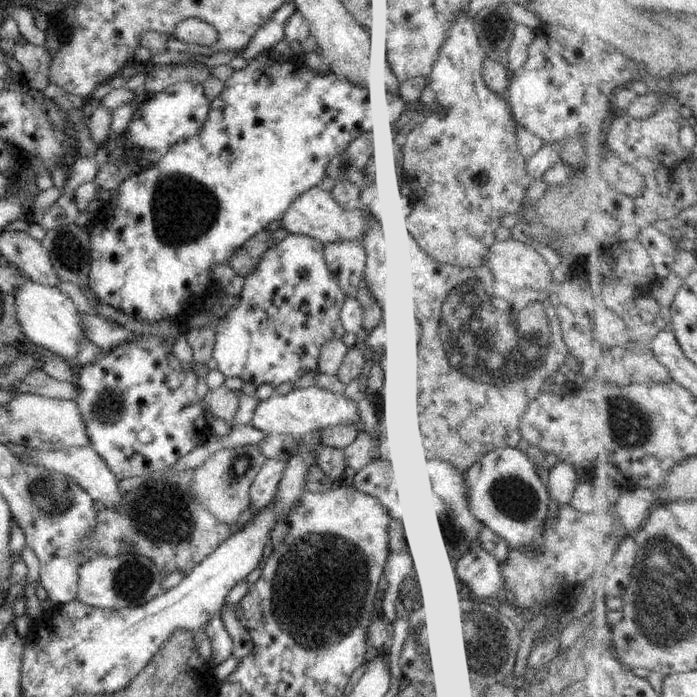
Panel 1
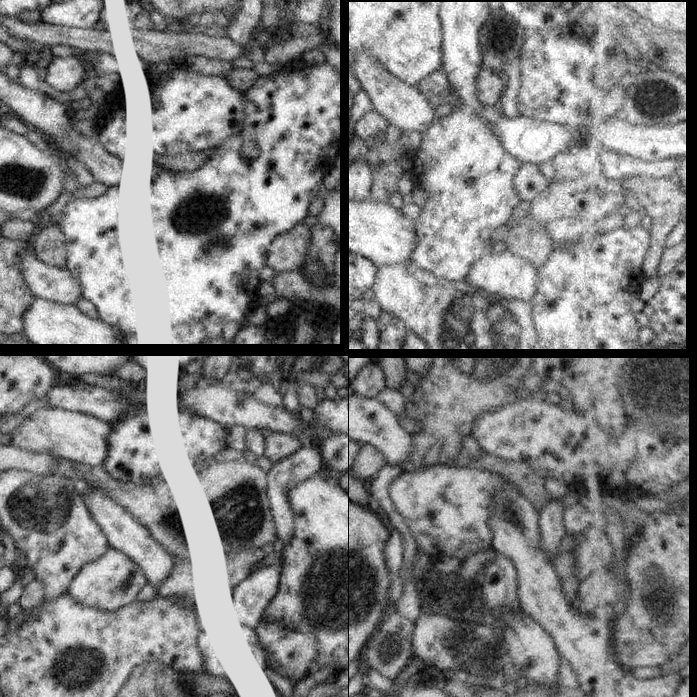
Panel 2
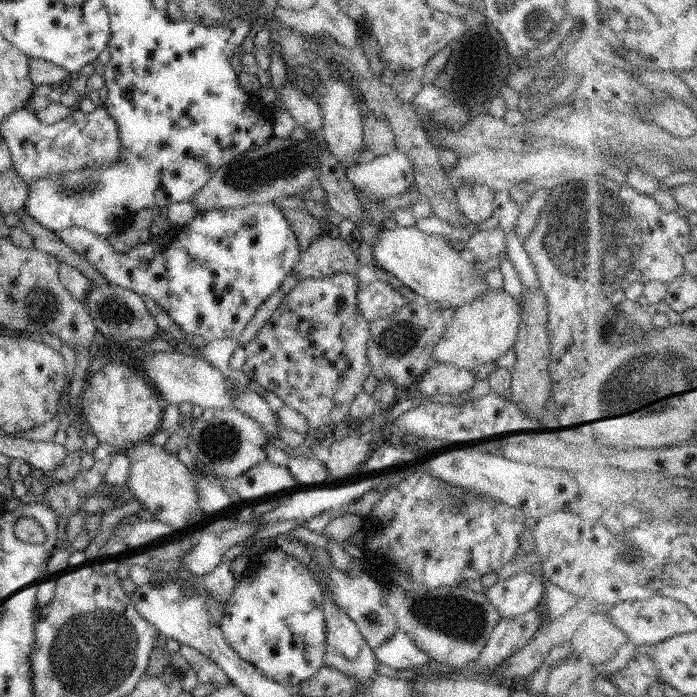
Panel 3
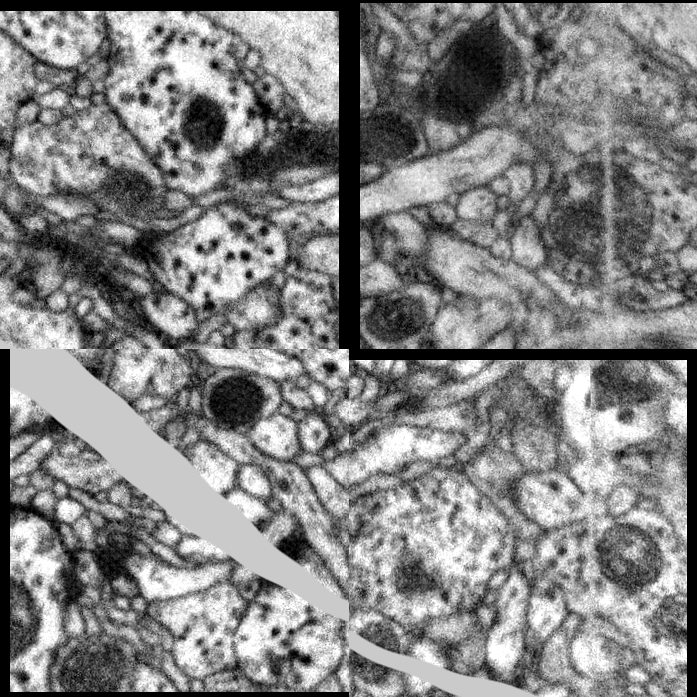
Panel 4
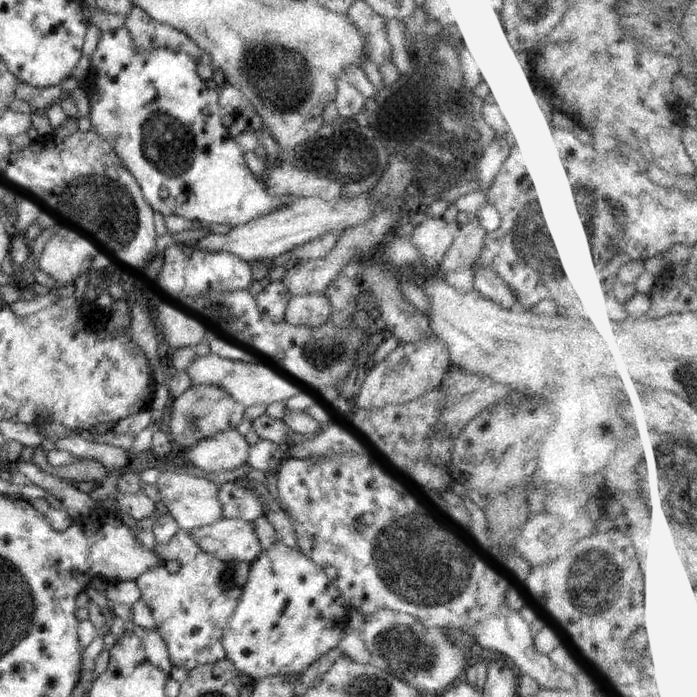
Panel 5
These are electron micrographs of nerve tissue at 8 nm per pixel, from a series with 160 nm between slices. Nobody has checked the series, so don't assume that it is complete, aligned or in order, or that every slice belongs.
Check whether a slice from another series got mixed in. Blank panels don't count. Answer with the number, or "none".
none

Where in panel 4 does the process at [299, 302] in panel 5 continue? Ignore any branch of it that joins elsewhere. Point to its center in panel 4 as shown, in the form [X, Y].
[379, 278]

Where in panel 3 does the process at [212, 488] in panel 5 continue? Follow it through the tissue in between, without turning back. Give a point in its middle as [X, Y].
[160, 482]

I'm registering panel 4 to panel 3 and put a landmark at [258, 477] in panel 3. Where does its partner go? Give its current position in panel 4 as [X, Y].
[277, 434]

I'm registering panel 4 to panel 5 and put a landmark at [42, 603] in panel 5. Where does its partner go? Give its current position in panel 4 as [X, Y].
[52, 614]

